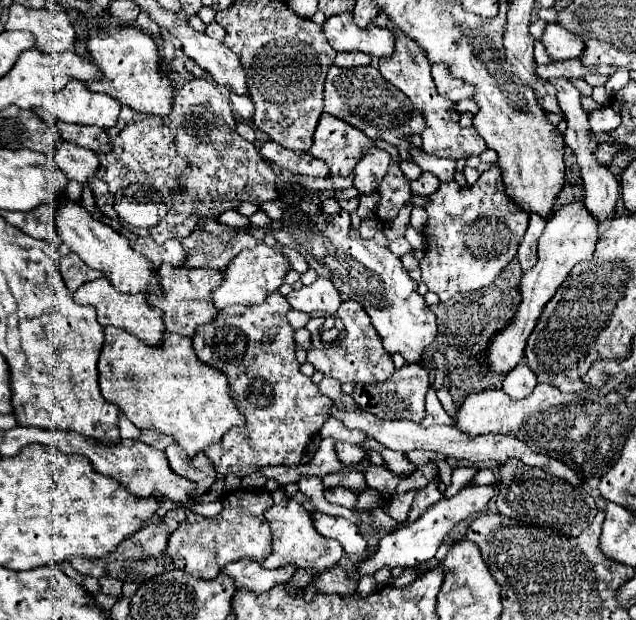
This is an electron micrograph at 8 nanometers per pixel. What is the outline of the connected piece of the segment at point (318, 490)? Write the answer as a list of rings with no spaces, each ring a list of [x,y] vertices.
[[[322,476],[300,478],[300,480],[298,480],[298,488],[300,488],[300,492],[310,500],[310,504],[312,504],[316,510],[326,512],[326,514],[340,514],[340,516],[346,516],[348,520],[352,520],[354,524],[358,524],[358,514],[356,514],[354,510],[346,510],[346,508],[342,508],[342,506],[336,506],[336,504],[328,504],[328,502],[326,502]]]

